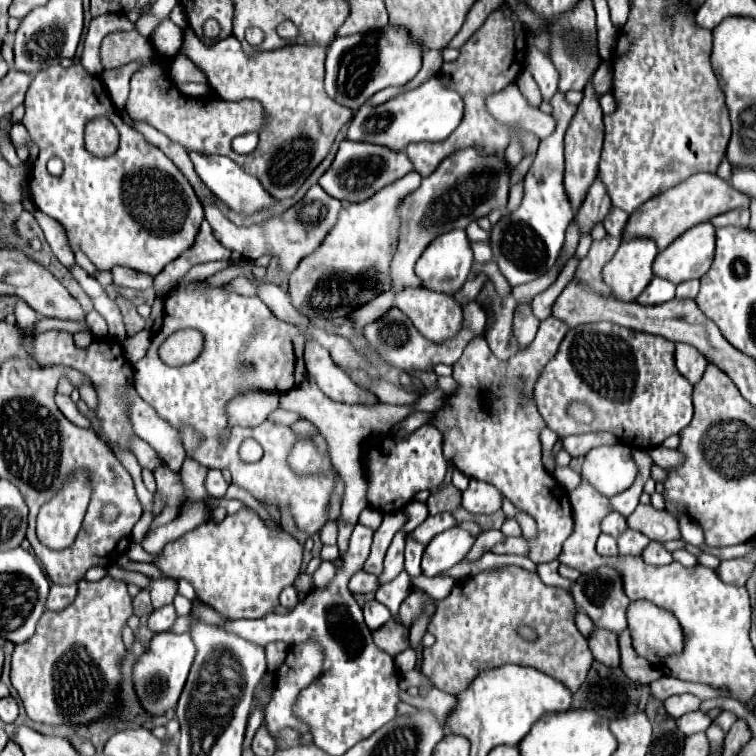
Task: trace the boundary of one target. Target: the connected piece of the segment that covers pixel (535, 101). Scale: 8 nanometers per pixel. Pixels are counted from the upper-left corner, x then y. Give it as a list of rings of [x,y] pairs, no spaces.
[[[527,69],[517,77],[517,85],[519,85],[521,93],[527,97],[527,101],[529,101],[531,105],[539,107],[539,103],[541,103],[541,93],[539,93],[539,87],[537,87],[533,75],[531,75]]]

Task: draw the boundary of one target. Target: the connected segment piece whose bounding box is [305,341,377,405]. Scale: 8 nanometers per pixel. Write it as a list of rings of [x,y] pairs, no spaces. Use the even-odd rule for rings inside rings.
[[[309,341],[305,347],[305,365],[307,371],[313,375],[317,381],[319,389],[341,403],[363,403],[363,405],[373,405],[377,397],[373,393],[367,393],[365,389],[359,389],[347,373],[343,373],[331,359],[329,351],[323,349],[321,345]]]

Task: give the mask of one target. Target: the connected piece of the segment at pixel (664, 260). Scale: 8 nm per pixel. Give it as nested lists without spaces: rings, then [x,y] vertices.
[[[709,221],[699,223],[655,257],[653,271],[657,277],[679,285],[689,279],[701,279],[709,271],[713,255],[715,227]]]

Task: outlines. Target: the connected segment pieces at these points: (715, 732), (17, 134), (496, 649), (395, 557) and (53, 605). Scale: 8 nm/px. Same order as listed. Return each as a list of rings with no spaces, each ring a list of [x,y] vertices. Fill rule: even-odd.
[[[713,723],[713,725],[707,729],[707,737],[709,737],[709,743],[711,743],[711,751],[715,751],[715,749],[721,747],[725,733],[723,733],[723,729],[721,729],[719,725]]]
[[[15,123],[15,125],[11,127],[9,135],[11,135],[11,141],[13,141],[15,147],[19,147],[19,145],[29,145],[29,141],[31,141],[31,137],[29,137],[27,129],[23,127],[23,123]]]
[[[503,567],[495,571],[483,571],[477,577],[465,579],[463,583],[455,585],[451,595],[443,601],[433,601],[435,603],[435,615],[429,623],[429,633],[435,635],[435,645],[423,651],[423,667],[421,673],[431,679],[431,683],[451,695],[459,695],[471,685],[471,679],[475,679],[479,673],[487,669],[495,669],[507,663],[515,665],[531,665],[555,679],[559,679],[565,687],[569,687],[573,693],[581,687],[581,683],[587,677],[587,671],[593,663],[593,655],[587,647],[587,639],[577,631],[575,621],[573,621],[573,609],[575,603],[571,601],[571,593],[559,587],[547,587],[541,583],[541,579],[525,571],[521,567]],[[519,625],[533,627],[539,635],[541,641],[537,643],[525,643],[515,631]]]
[[[397,533],[387,549],[385,555],[385,563],[383,563],[383,571],[377,577],[377,585],[385,585],[389,581],[393,581],[401,571],[403,571],[403,549],[405,549],[405,533]]]
[[[51,585],[51,593],[47,599],[49,611],[59,611],[71,605],[71,601],[77,595],[77,585]]]

